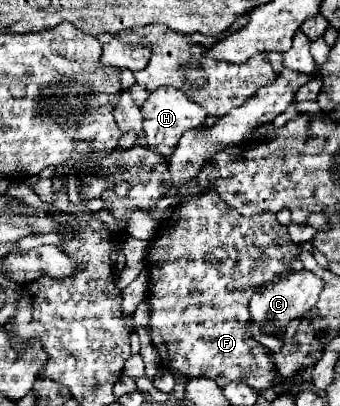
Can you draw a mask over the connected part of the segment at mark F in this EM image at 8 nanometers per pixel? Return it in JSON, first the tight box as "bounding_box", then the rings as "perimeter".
{"bounding_box":[147,164,299,390],"perimeter":[[[205,164],[200,171],[197,182],[202,193],[175,208],[171,218],[165,220],[161,234],[147,250],[149,334],[161,356],[161,364],[173,374],[181,372],[187,378],[211,378],[219,386],[237,380],[249,384],[253,390],[263,390],[275,382],[275,366],[269,350],[255,342],[243,326],[249,322],[247,302],[253,290],[279,274],[289,274],[285,262],[297,258],[299,248],[289,238],[287,226],[279,224],[275,218],[245,218],[233,210],[210,186],[211,180],[218,177],[213,164]]]}

